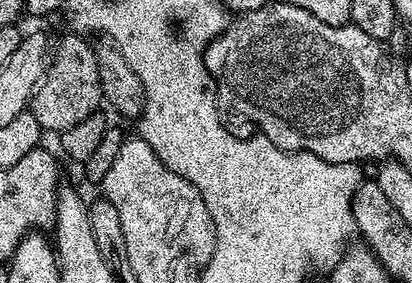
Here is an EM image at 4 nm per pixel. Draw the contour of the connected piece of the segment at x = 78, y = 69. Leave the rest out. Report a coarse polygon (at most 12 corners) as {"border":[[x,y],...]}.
{"border":[[80,35],[56,42],[31,111],[46,133],[103,104],[98,53]]}

